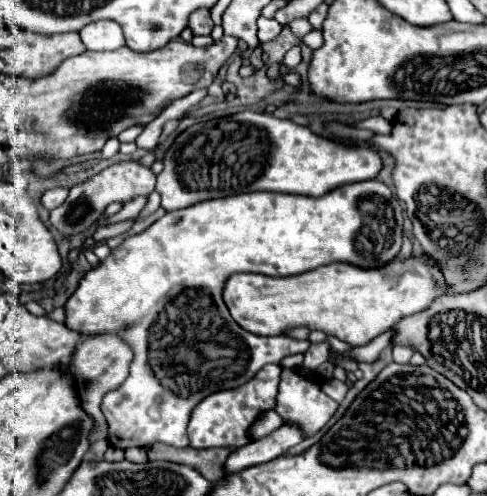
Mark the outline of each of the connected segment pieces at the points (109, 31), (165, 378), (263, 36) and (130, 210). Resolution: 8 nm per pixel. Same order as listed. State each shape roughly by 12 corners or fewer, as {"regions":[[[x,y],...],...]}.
{"regions":[[[115,20],[87,24],[81,40],[87,50],[125,46]],[[383,182],[167,212],[81,278],[67,328],[135,354],[109,442],[305,438],[339,404],[249,334],[237,272],[387,264]],[[259,18],[259,42],[273,42],[283,26],[277,20]],[[143,196],[125,202],[107,222],[135,220],[143,210],[147,198]]]}

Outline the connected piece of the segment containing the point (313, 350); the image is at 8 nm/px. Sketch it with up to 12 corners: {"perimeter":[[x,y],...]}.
{"perimeter":[[327,342],[311,344],[303,366],[311,372],[329,360]]}

